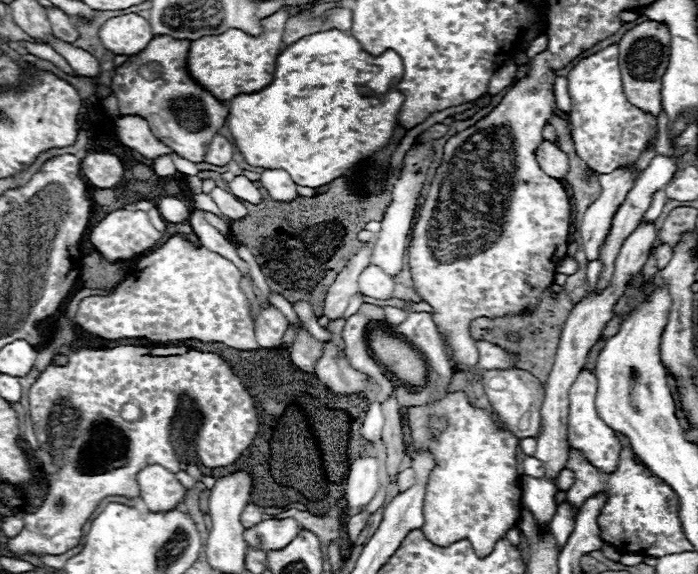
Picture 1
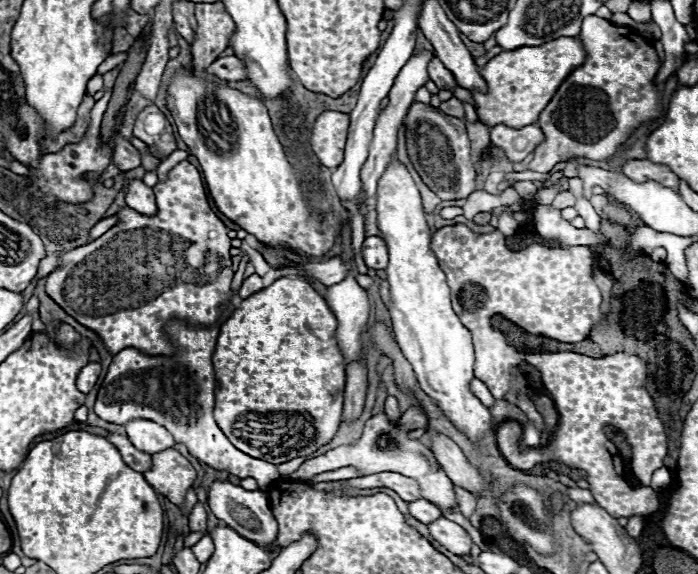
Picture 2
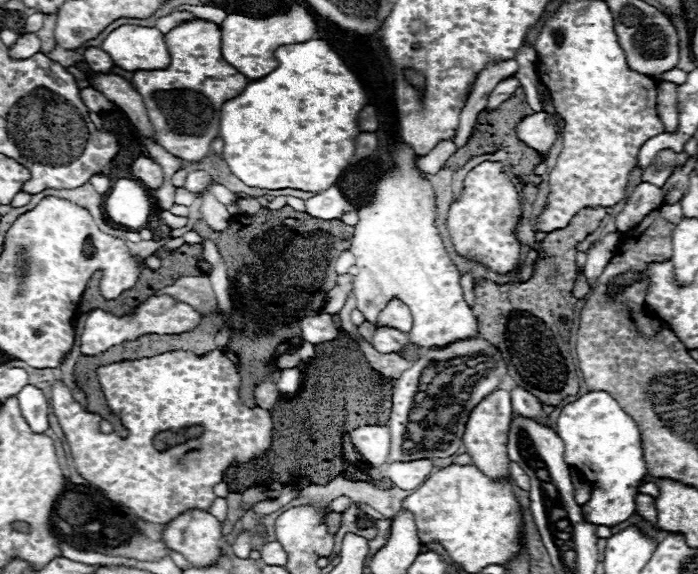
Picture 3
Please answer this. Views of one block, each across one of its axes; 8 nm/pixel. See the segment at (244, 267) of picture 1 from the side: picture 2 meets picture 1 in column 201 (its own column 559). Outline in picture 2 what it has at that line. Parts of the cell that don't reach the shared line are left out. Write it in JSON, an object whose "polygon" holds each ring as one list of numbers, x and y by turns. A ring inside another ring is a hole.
{"polygon":[[536,206,534,224,536,232,544,240,558,242,560,246,592,246,600,240,610,244,610,240,602,232,592,232,588,228,574,228,560,216,560,210,552,206]]}

